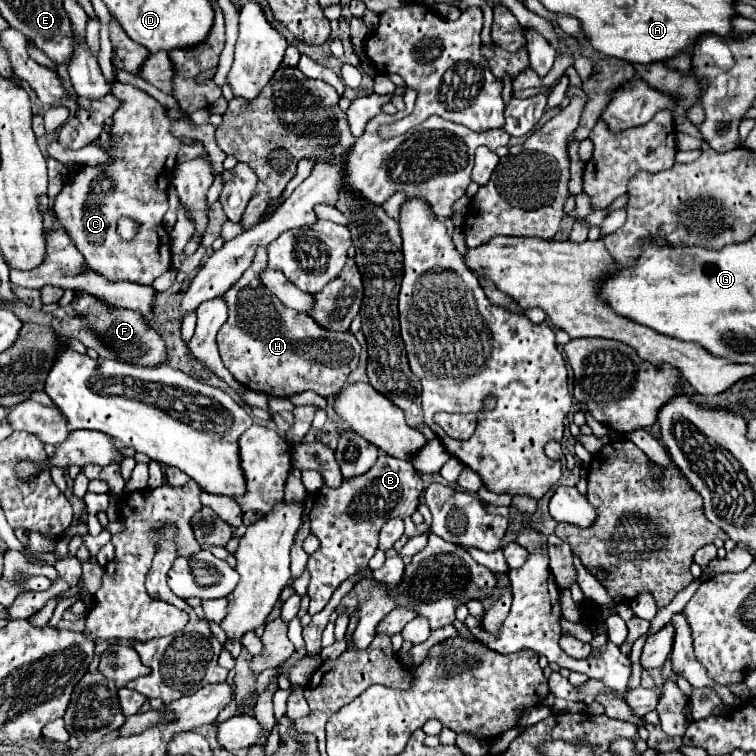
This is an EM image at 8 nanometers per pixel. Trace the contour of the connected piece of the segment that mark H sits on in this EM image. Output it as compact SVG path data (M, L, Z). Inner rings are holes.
M258 249L254 263L226 291L224 299L230 317L218 331L218 349L222 363L246 389L264 391L274 397L290 397L302 391L316 391L330 397L344 387L348 375L358 367L360 345L350 331L330 331L320 327L310 315L302 315L274 299L262 287L262 271L266 269L266 249Z

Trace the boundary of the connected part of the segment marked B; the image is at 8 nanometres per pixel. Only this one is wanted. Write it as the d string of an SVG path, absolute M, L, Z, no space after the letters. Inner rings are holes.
M380 455L368 473L354 479L344 479L338 489L322 487L314 493L310 521L312 533L320 539L320 547L308 559L308 569L312 575L308 585L310 615L324 609L334 589L344 579L352 577L358 567L368 565L374 551L378 549L378 531L390 517L408 517L416 511L422 489L422 479L408 461Z

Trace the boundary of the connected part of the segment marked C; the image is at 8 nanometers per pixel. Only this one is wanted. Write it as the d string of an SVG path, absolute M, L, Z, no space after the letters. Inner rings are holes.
M116 83L111 93L123 103L114 115L112 127L116 149L110 151L110 155L114 155L116 161L106 169L82 167L74 181L64 185L56 197L54 211L90 269L110 281L126 279L152 285L156 277L170 269L170 237L162 219L168 211L166 189L182 139L174 137L170 131L174 119L170 119L166 109L142 89ZM122 215L130 215L142 225L134 241L122 241L116 235L116 221Z

